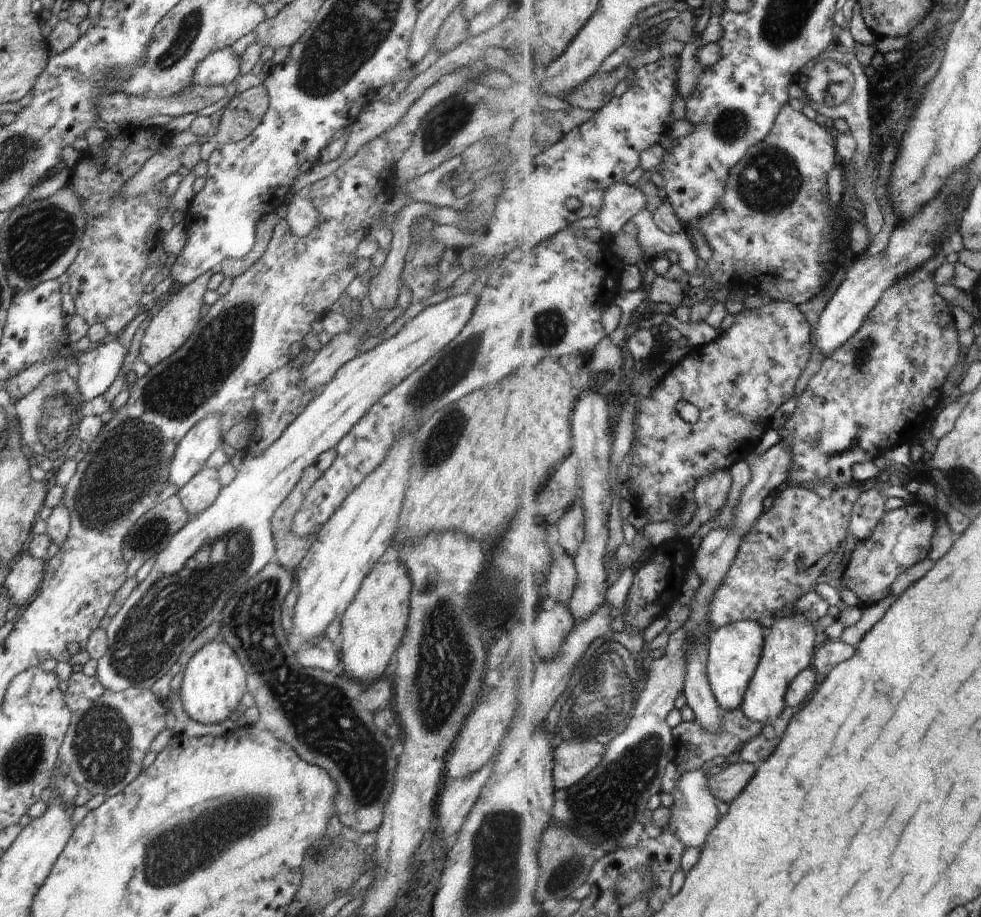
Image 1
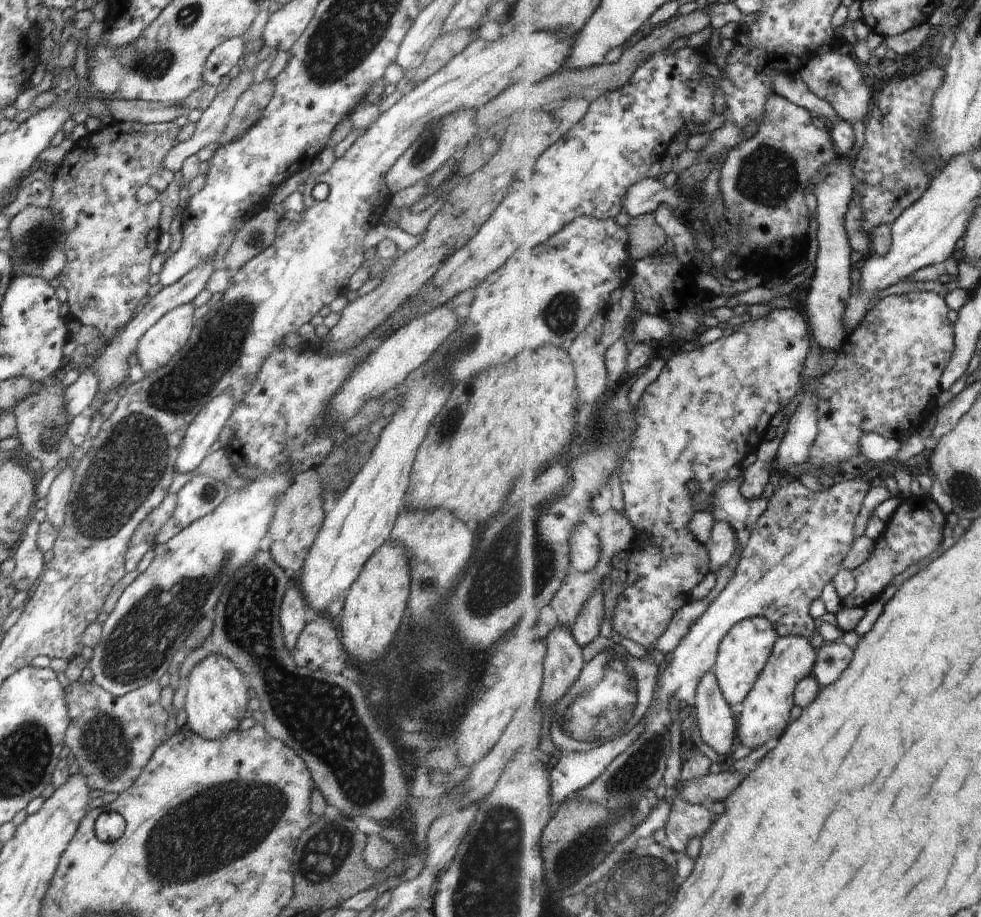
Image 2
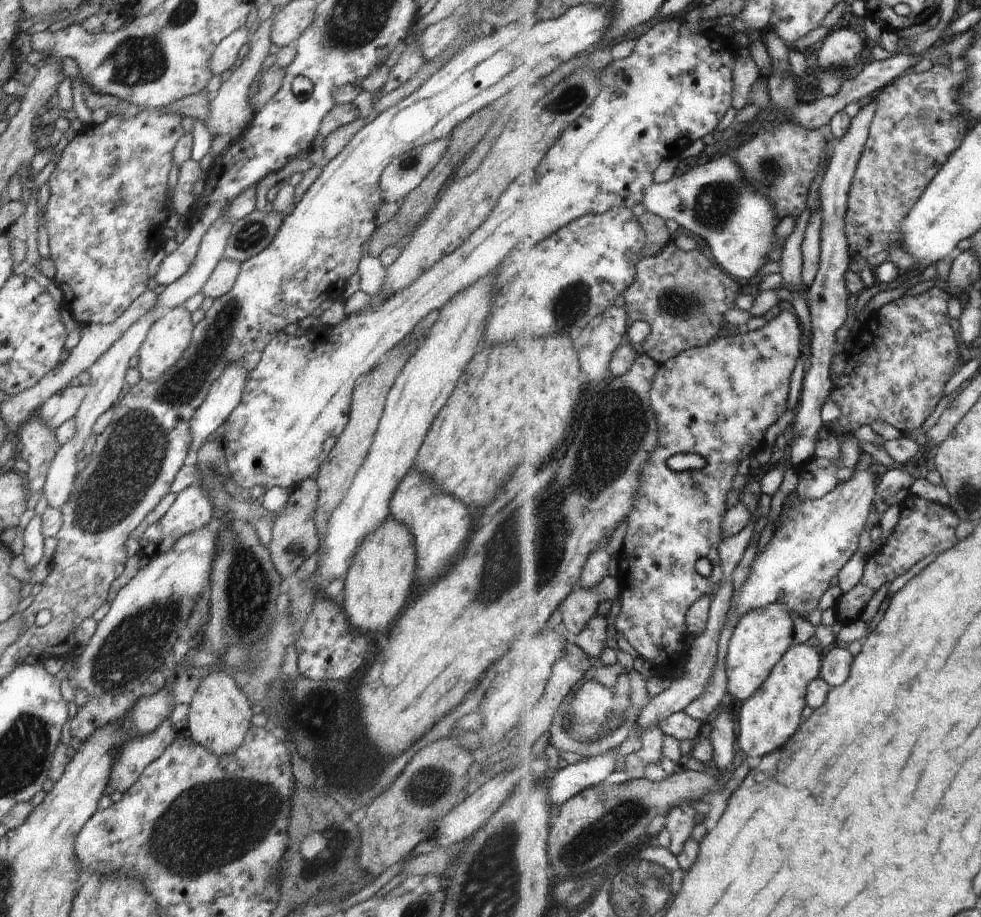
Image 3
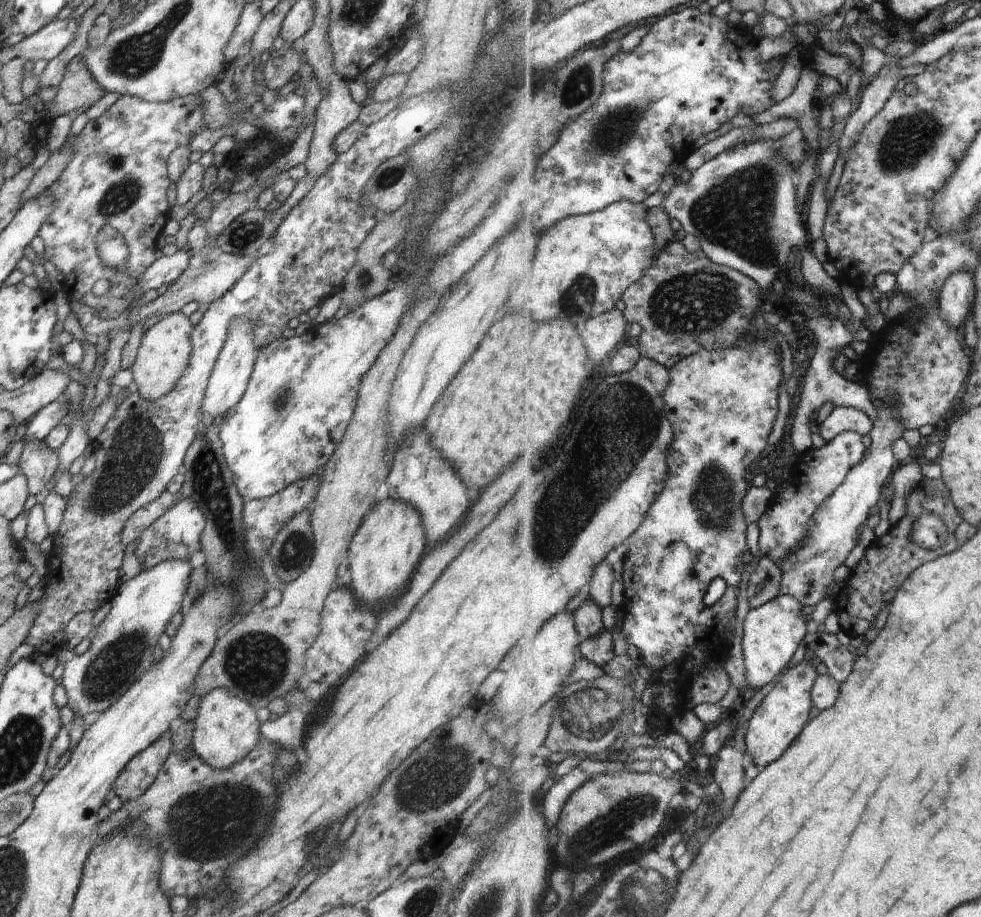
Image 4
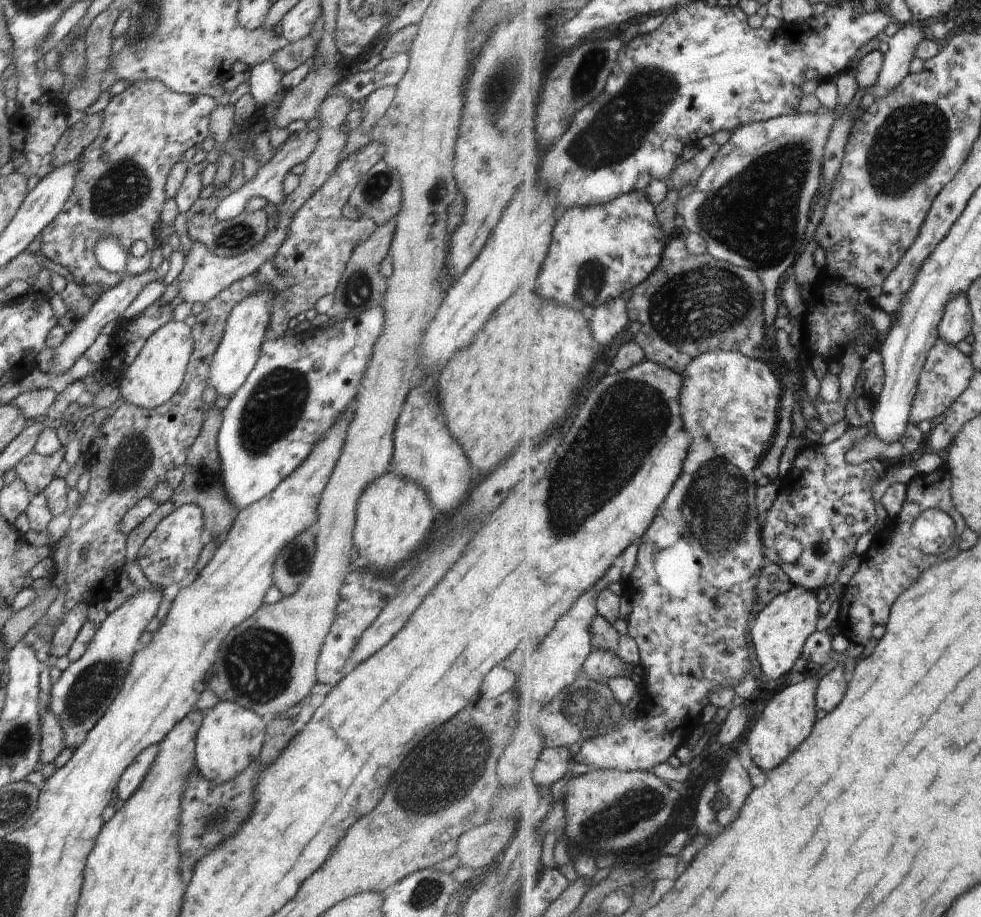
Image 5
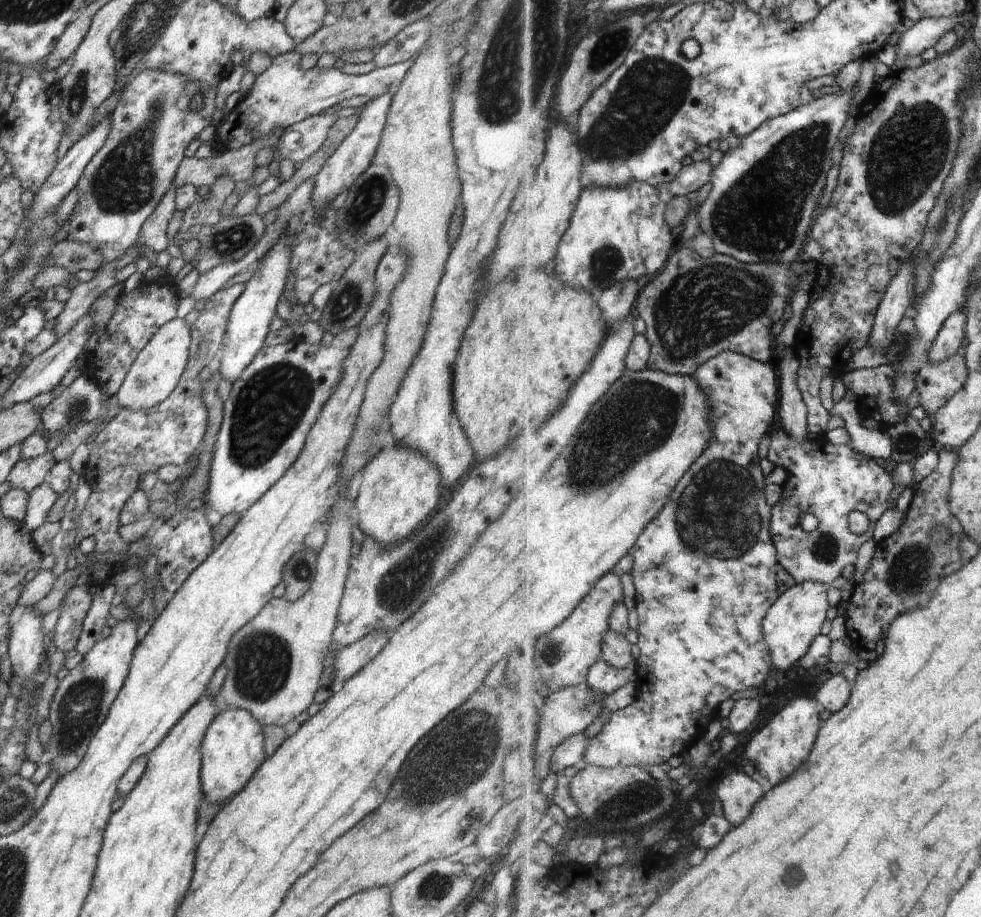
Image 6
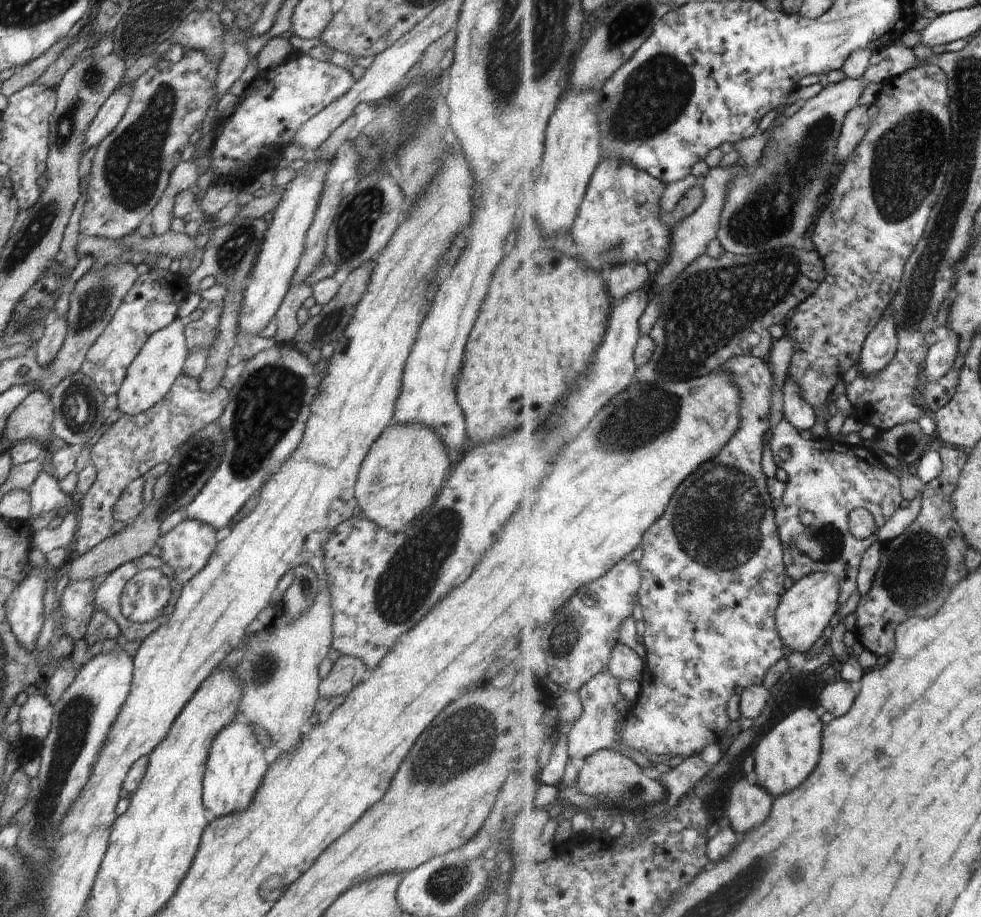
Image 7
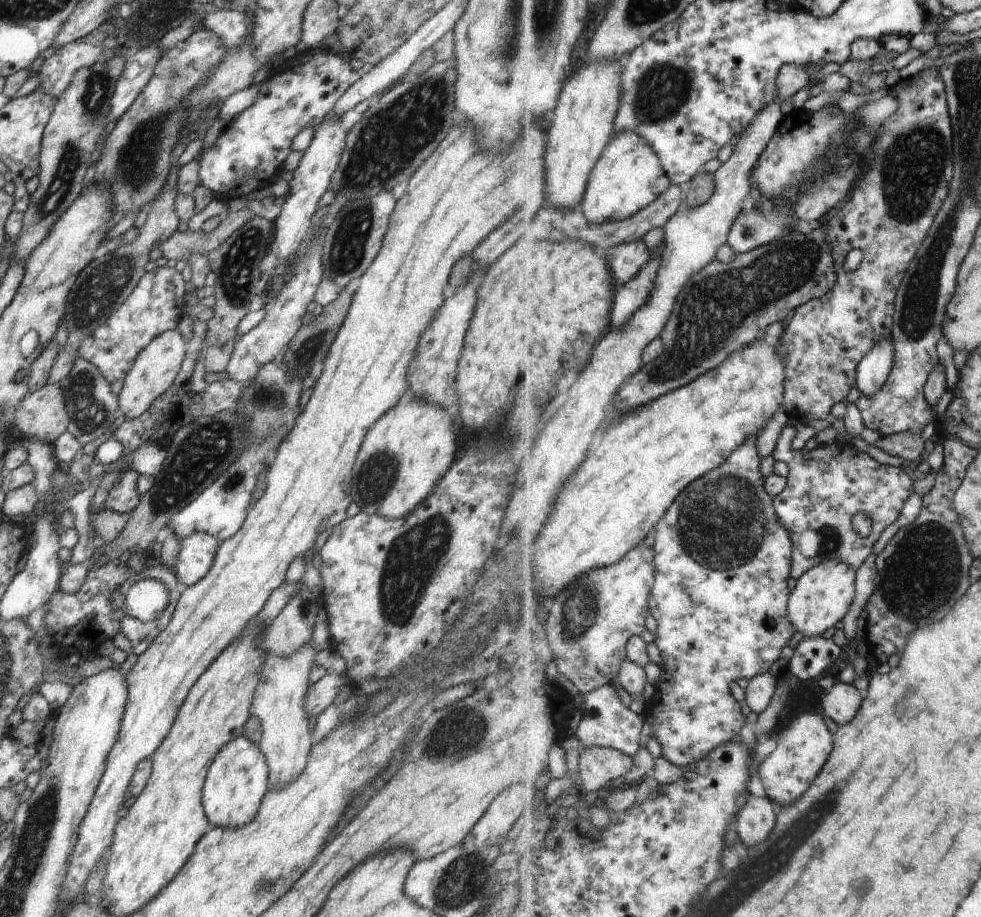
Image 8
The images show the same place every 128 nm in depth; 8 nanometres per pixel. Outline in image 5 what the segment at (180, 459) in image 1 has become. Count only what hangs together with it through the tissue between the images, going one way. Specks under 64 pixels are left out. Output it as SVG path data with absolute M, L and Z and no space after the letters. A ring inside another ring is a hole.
M265 286L264 291L248 296L230 312L222 340L209 366L207 380L209 398L218 395L230 400L256 366L262 343L267 339L268 326L270 326L271 292L272 290Z

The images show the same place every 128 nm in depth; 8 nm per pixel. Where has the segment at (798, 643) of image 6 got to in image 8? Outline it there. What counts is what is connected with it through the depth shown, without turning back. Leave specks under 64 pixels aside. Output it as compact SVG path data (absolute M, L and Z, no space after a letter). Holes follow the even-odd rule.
M830 560L812 568L793 586L790 603L790 620L806 637L822 636L832 626L844 620L856 598L856 579L858 570L846 562Z

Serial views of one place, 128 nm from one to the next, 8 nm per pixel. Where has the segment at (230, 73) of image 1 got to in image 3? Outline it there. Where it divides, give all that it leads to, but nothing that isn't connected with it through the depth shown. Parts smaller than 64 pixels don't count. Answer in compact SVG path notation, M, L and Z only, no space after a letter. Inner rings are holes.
M240 28L224 38L214 50L209 63L211 74L220 77L224 72L235 68L234 63L239 58L239 52L244 44L249 43L248 30Z

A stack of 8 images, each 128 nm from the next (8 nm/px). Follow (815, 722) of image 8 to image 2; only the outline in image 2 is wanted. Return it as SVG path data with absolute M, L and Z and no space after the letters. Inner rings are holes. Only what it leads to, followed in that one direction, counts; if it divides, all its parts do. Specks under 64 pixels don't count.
M801 635L779 636L772 657L762 672L751 695L743 703L740 717L739 736L744 745L755 750L772 738L778 738L792 720L792 708L795 704L795 691L806 677L813 675L819 654L807 637Z

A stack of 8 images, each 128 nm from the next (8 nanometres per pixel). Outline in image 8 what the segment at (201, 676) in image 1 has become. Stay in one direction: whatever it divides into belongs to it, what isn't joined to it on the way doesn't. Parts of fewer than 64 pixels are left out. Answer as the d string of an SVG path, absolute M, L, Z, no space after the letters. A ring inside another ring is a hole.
M243 735L222 746L210 764L202 792L203 810L211 827L236 829L248 825L269 788L268 778L269 769L258 744Z

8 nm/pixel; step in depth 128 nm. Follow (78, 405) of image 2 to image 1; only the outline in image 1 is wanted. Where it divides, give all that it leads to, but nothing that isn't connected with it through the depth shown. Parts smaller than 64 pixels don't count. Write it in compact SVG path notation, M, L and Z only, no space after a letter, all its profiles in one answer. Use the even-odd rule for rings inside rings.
M109 337L94 350L78 354L76 362L80 375L77 384L86 402L105 394L124 369L129 348L120 342L119 337Z

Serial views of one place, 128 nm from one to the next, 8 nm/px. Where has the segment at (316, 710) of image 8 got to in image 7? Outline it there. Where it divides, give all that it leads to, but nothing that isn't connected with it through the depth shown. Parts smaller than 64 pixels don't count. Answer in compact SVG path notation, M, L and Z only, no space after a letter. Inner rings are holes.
M342 656L333 664L328 676L321 680L318 688L320 698L330 700L344 692L352 690L359 682L368 676L368 670L363 661L352 656Z

